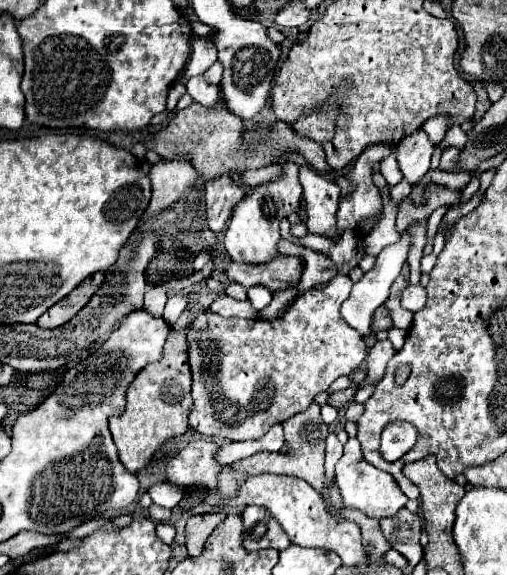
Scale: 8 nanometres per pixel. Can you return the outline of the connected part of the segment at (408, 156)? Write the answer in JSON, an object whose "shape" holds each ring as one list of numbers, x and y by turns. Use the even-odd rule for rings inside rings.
{"shape":[[419,128,417,132,409,134,403,142,399,142,397,160,401,166,403,178,407,178,411,184,415,184,429,170,433,148,435,146,431,144,431,140,423,128]]}

